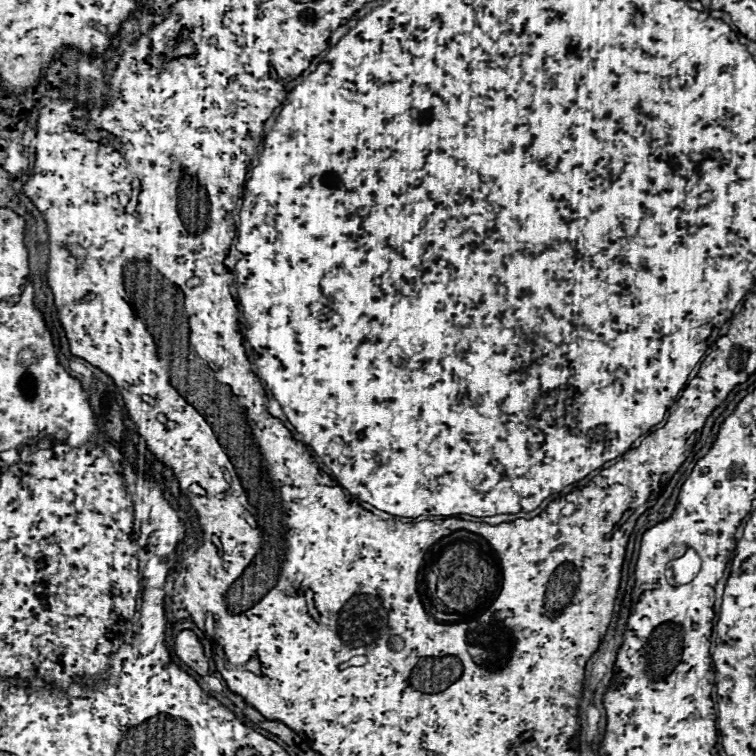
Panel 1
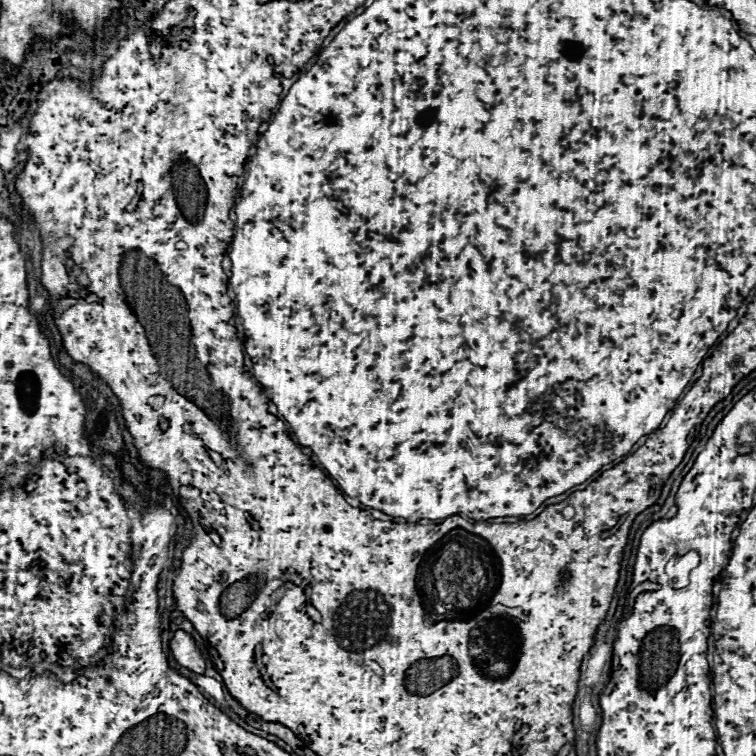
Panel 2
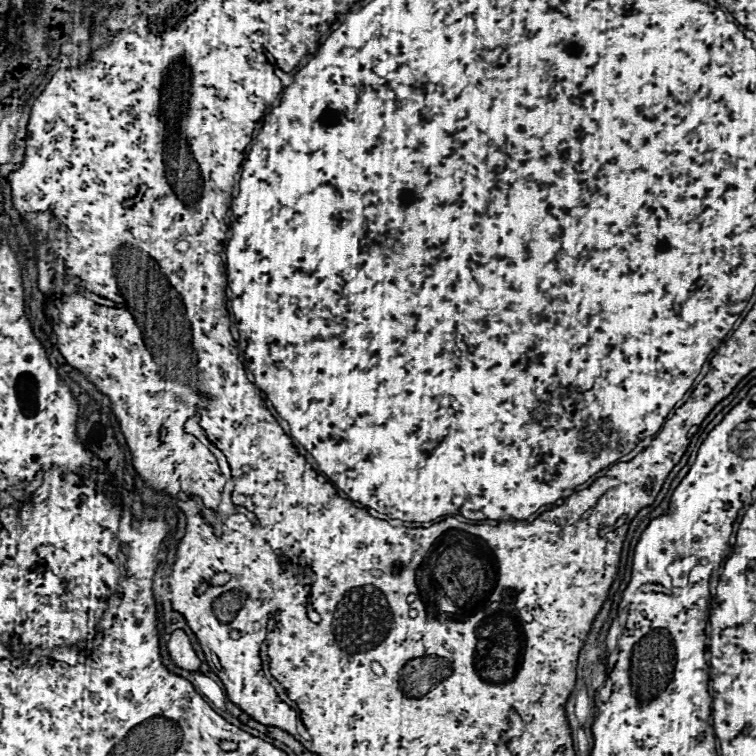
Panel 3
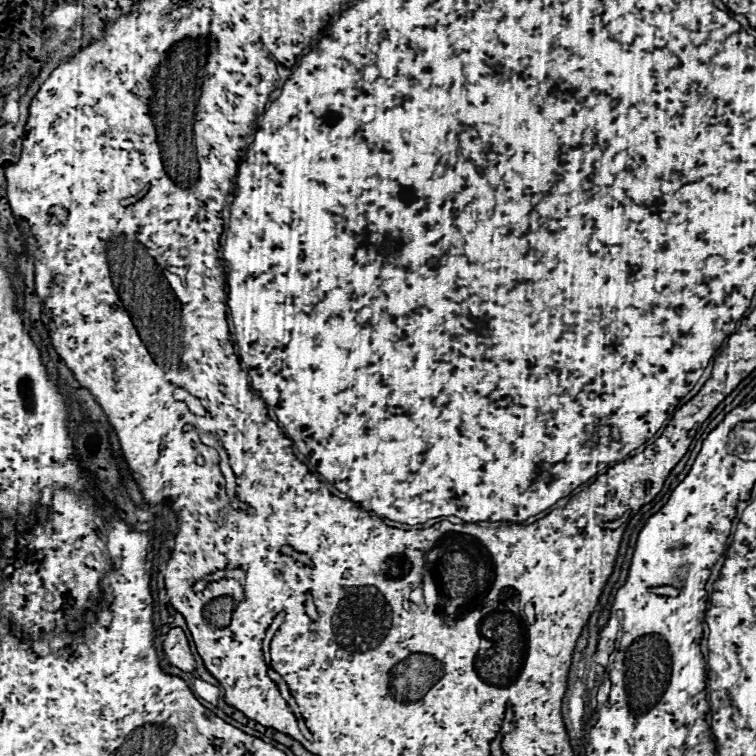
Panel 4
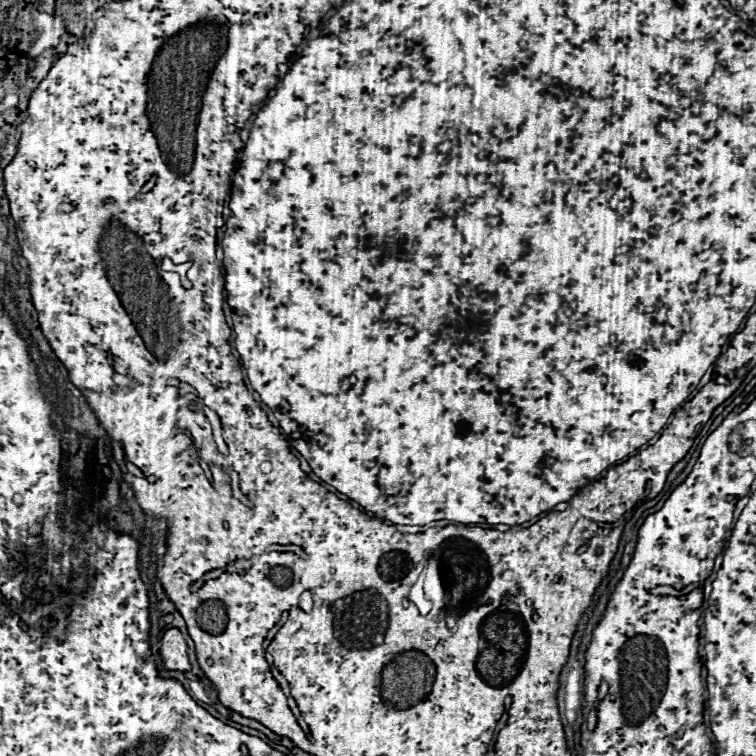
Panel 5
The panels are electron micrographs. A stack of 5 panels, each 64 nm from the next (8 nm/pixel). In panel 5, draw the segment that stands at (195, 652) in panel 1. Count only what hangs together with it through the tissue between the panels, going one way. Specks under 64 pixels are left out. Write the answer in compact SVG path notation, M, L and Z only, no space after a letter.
M170 628L164 634L160 654L162 654L164 666L168 670L182 670L182 672L190 670L188 646L186 646L186 640L184 640L184 636L182 636L182 632L178 628Z

